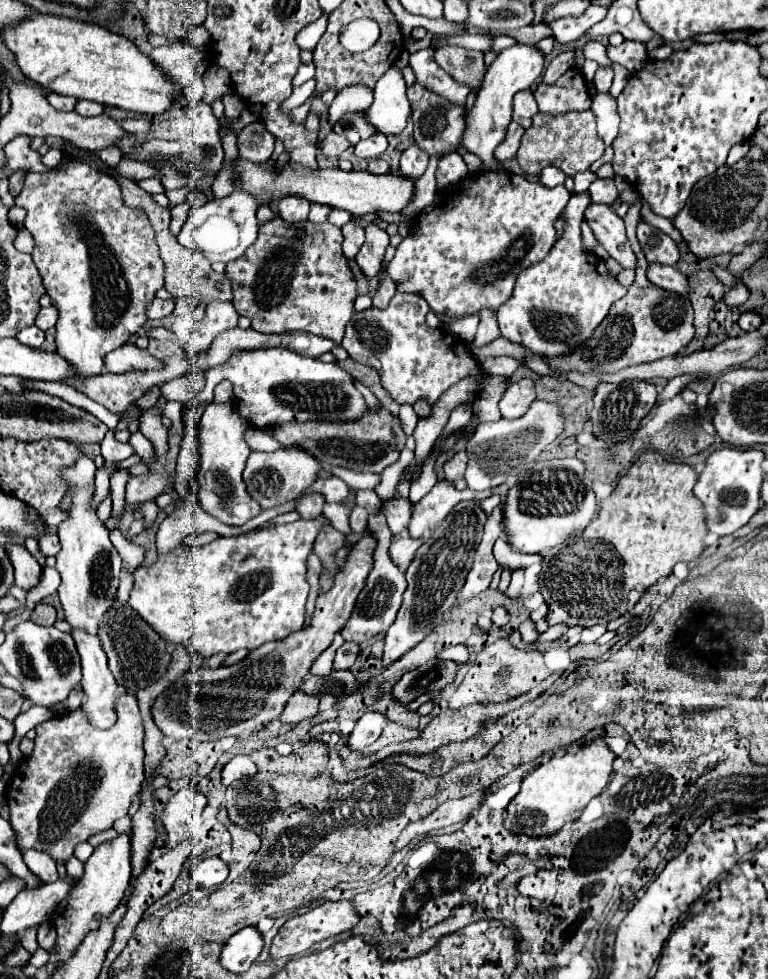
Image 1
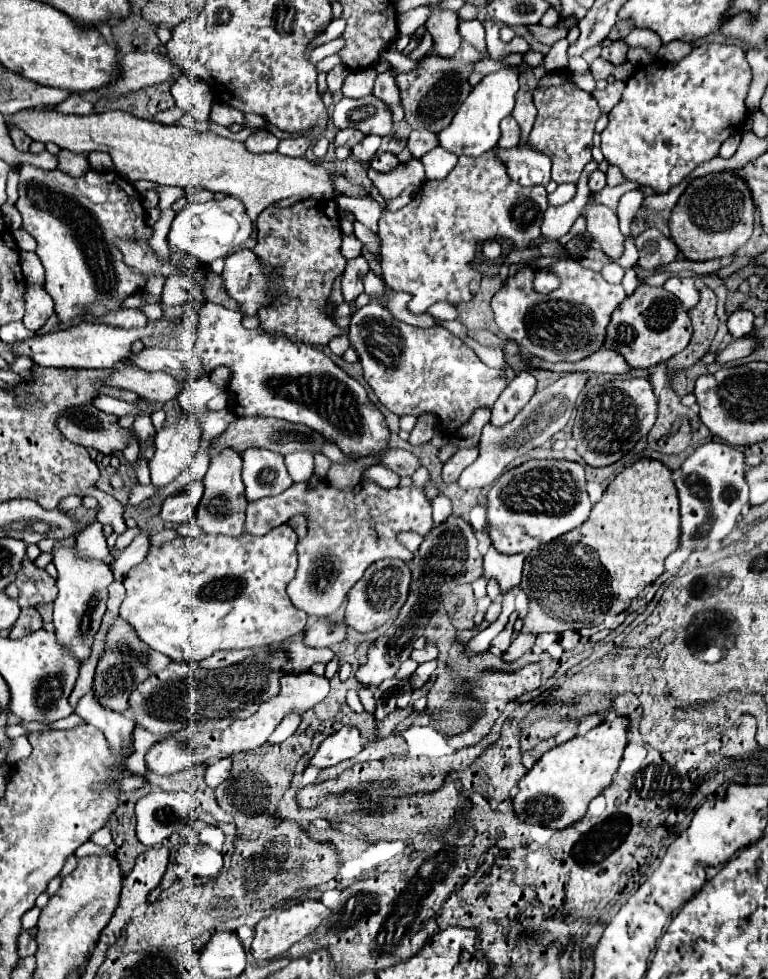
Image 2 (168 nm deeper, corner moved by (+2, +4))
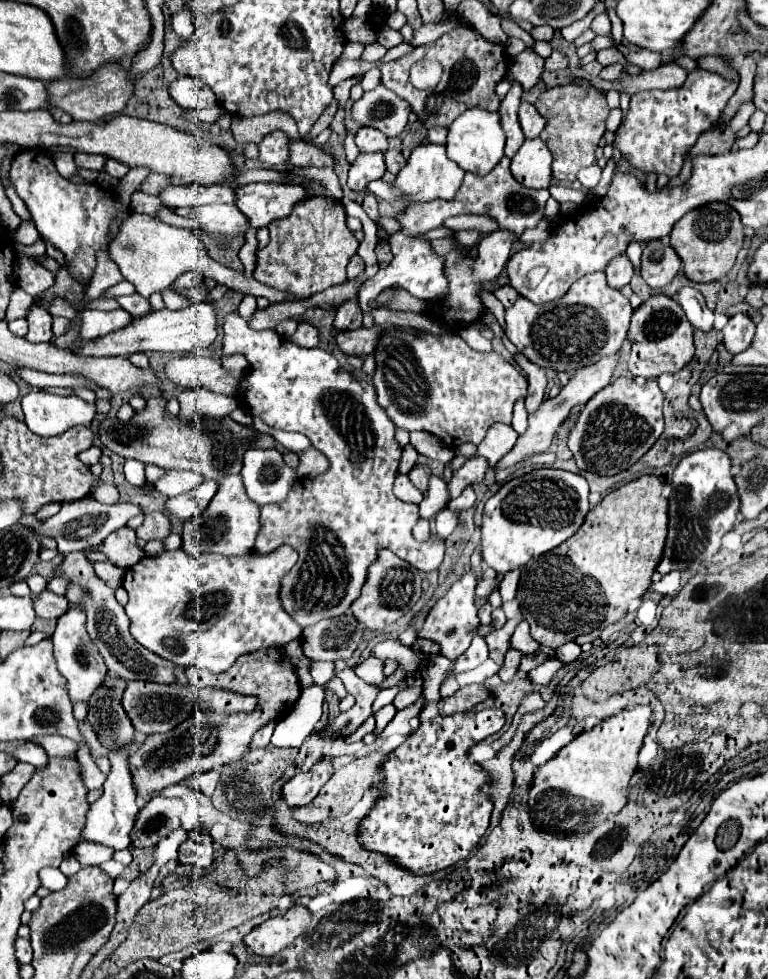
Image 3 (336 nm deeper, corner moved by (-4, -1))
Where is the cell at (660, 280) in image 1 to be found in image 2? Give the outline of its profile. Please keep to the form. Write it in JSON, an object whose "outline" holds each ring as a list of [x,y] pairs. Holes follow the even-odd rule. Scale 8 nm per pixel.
{"outline":[[[670,276],[666,282],[664,282],[664,288],[668,292],[672,292],[686,310],[692,310],[698,300],[700,300],[700,292],[696,288],[696,282],[694,278],[678,278],[678,276]]]}

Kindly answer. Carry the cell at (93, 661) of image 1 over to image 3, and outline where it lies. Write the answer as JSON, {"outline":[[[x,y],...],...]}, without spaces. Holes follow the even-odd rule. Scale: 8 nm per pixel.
{"outline":[[[124,747],[124,749],[114,749],[108,753],[110,759],[110,773],[104,783],[104,795],[90,805],[90,811],[86,813],[86,827],[82,831],[84,841],[92,843],[102,843],[112,849],[128,849],[130,845],[130,829],[134,827],[134,819],[138,815],[138,803],[136,803],[136,789],[128,765],[128,757],[134,751],[134,747]]]}

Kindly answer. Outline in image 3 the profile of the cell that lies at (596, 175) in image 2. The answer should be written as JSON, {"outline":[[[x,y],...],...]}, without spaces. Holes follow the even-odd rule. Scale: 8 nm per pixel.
{"outline":[[[596,163],[590,165],[588,169],[582,169],[582,171],[578,173],[578,181],[582,183],[584,189],[592,189],[592,187],[596,187],[596,185],[600,183],[600,177],[602,177],[602,169],[600,169]]]}

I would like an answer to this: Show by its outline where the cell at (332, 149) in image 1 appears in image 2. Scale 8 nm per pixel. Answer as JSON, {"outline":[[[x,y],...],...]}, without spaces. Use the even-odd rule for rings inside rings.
{"outline":[[[346,128],[346,130],[340,130],[336,134],[336,146],[354,148],[362,138],[364,138],[364,132],[358,132],[356,128]]]}

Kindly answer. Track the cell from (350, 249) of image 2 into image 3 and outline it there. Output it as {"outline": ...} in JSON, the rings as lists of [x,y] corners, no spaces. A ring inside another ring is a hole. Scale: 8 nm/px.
{"outline":[[[354,255],[354,257],[350,259],[348,267],[346,267],[348,279],[350,279],[350,281],[352,281],[352,279],[356,279],[358,275],[362,275],[362,271],[364,271],[364,261],[362,261],[358,255]]]}

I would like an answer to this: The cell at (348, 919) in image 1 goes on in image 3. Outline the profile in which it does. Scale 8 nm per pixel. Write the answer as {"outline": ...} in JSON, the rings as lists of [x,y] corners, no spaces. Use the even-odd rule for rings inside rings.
{"outline":[[[294,905],[284,915],[272,917],[262,925],[254,927],[244,937],[244,943],[256,955],[274,957],[284,947],[292,945],[306,931],[306,925],[310,921],[312,921],[312,913],[304,905]]]}

